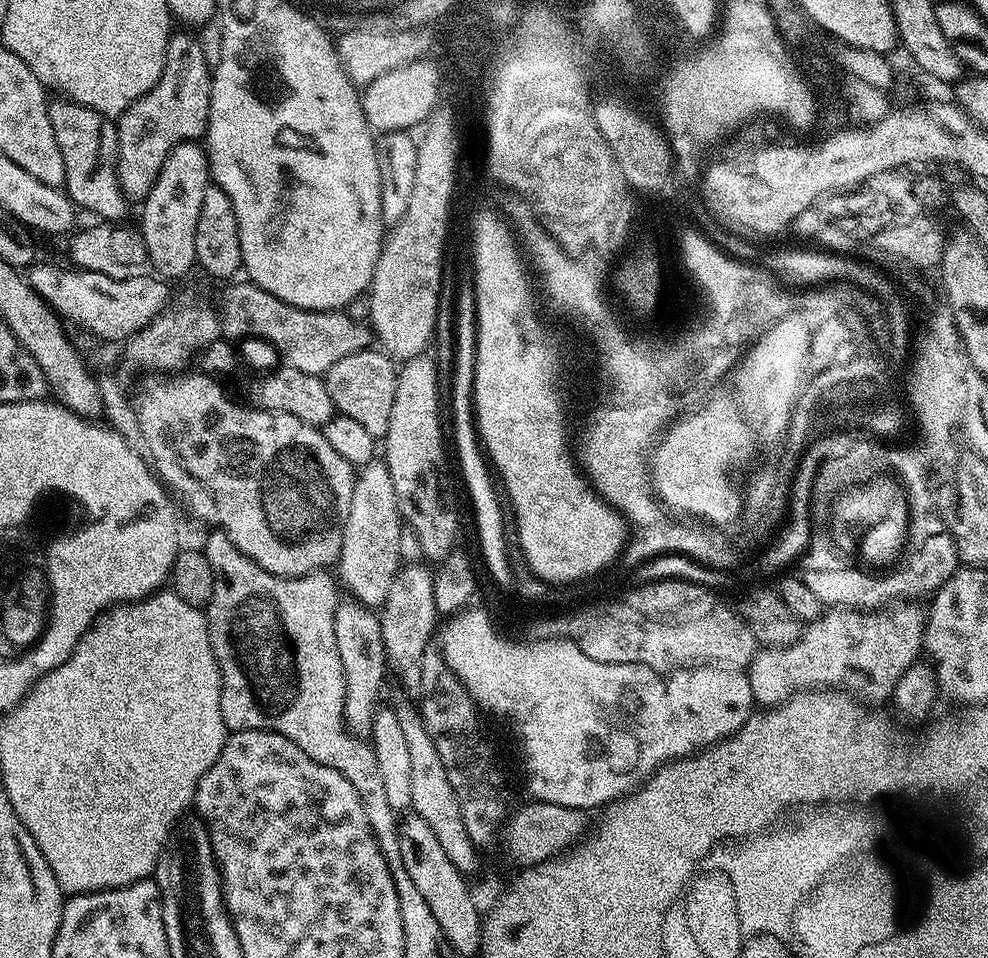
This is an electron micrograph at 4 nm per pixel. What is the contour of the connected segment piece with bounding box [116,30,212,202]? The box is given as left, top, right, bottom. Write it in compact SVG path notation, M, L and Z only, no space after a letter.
M173 31L158 82L116 120L120 186L129 201L140 202L150 194L174 146L199 141L208 131L212 93L210 60L208 64L203 46L188 32L191 31Z

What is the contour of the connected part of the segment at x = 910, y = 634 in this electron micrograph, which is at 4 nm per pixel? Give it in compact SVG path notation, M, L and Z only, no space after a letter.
M896 602L891 606L885 607L883 610L875 611L861 611L857 610L855 607L833 607L831 610L825 611L817 620L811 621L811 623L801 631L798 642L794 642L785 648L761 647L759 651L757 651L756 657L748 663L746 669L753 701L760 706L775 706L781 704L784 700L788 700L796 692L805 690L839 690L849 693L872 706L879 705L879 700L886 699L887 701L889 697L893 695L898 678L902 678L902 674L906 674L906 670L909 666L917 663L922 656L926 612L923 607L920 609L918 604L919 603L916 602Z

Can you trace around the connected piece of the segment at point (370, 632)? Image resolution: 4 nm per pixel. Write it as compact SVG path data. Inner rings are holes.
M341 599L334 610L334 638L338 641L338 658L342 658L342 674L346 678L344 723L352 735L364 738L372 731L374 714L381 703L384 675L389 675L390 669L379 615L356 599L345 599Z

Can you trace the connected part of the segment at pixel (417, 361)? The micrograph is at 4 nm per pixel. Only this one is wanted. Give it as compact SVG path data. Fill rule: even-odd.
M415 356L399 365L390 426L382 437L382 459L394 481L403 523L412 527L424 560L443 562L457 547L456 535L461 535L462 527L456 513L456 500L448 485L448 460L444 457L444 432L440 429L440 376L430 356Z

